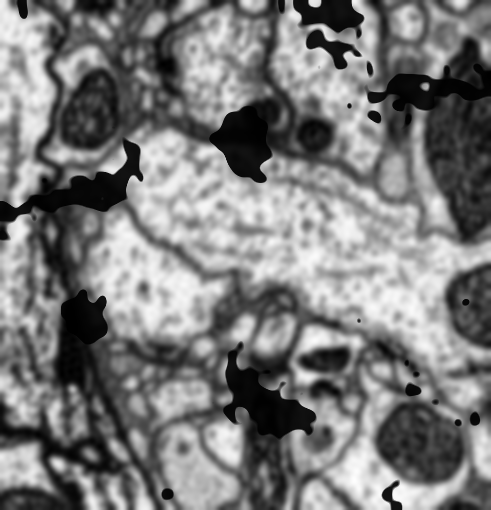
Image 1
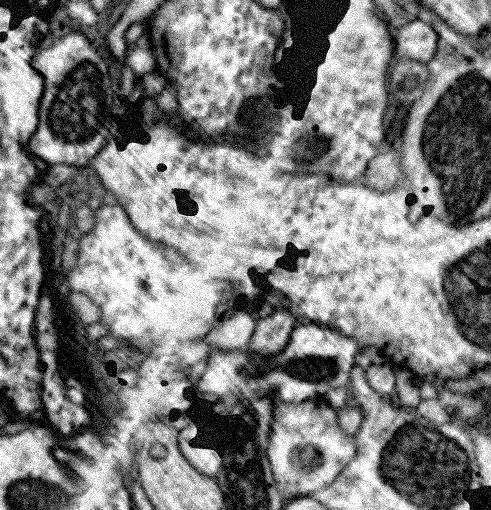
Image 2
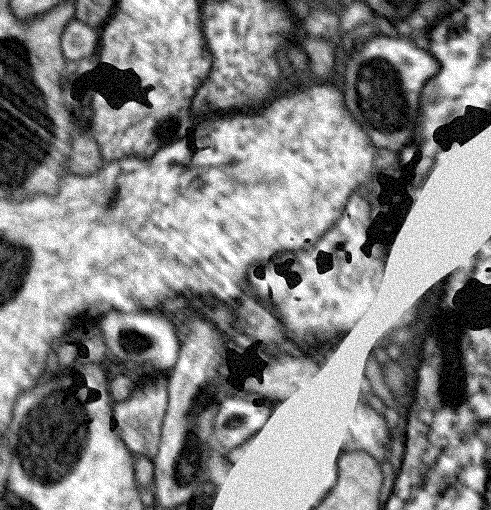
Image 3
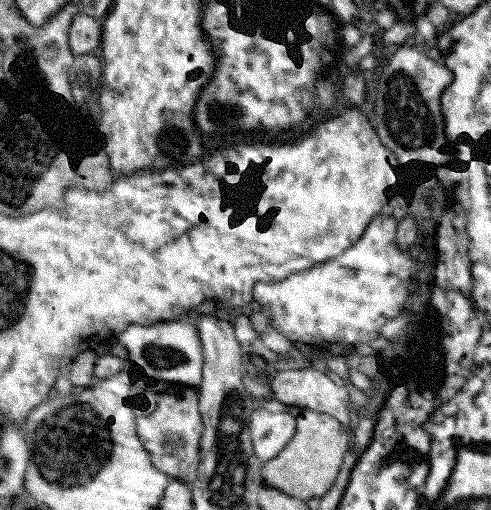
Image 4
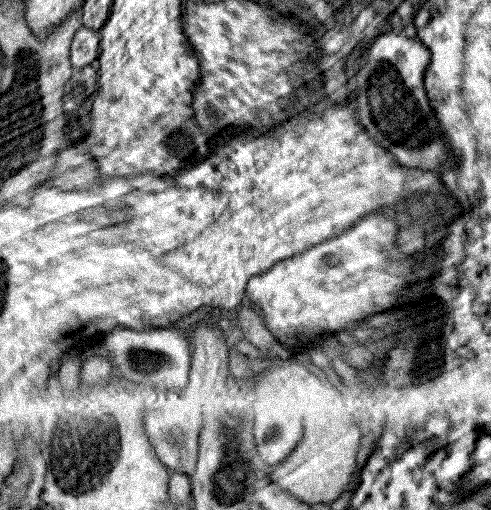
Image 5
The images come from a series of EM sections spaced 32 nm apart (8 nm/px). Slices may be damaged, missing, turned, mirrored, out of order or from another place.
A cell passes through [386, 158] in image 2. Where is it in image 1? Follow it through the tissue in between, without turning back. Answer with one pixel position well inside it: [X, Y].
[392, 180]

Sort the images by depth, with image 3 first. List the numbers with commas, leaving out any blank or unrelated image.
3, 5, 4, 1, 2

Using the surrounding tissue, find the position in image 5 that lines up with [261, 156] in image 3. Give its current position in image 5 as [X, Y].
[272, 179]

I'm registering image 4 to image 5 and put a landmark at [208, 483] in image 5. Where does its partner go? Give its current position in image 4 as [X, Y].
[207, 489]

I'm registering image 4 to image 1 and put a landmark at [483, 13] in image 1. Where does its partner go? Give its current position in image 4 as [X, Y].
[13, 30]

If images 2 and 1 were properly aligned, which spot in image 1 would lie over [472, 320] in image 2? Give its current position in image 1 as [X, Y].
[473, 321]

